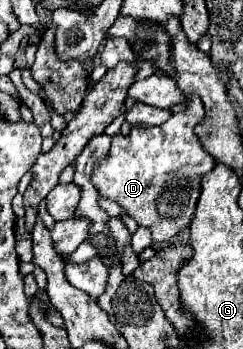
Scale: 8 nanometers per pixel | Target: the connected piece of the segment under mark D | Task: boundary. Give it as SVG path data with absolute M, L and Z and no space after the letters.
M193 94L189 100L191 102L185 106L183 112L175 112L161 126L149 126L149 128L133 126L127 136L121 136L121 134L113 136L109 158L105 162L101 162L93 172L93 184L99 190L99 194L109 200L115 200L123 210L127 210L127 214L131 218L137 220L137 224L151 228L155 244L167 242L177 232L181 232L183 228L189 226L191 216L195 212L199 192L201 192L201 176L207 174L215 164L213 156L203 150L199 138L193 132L195 124L199 124L205 118L203 102L197 94Z

